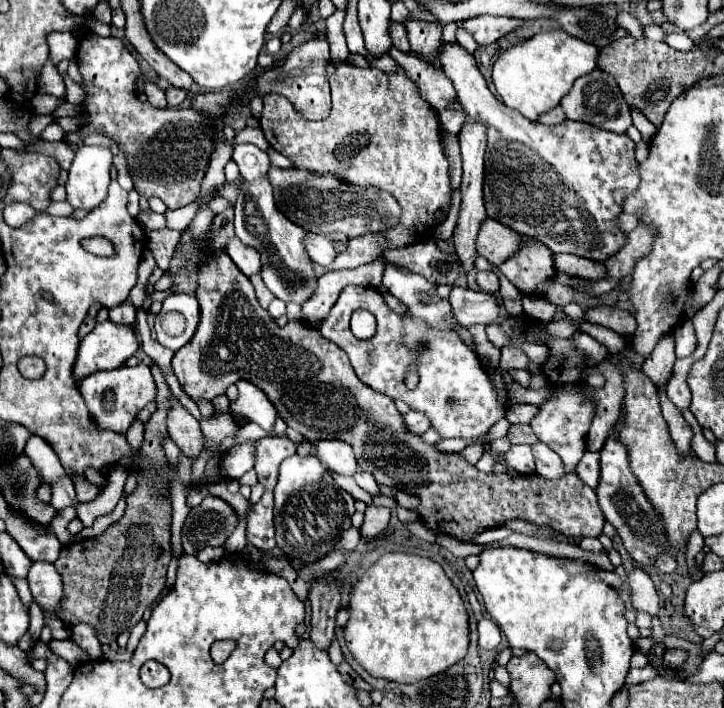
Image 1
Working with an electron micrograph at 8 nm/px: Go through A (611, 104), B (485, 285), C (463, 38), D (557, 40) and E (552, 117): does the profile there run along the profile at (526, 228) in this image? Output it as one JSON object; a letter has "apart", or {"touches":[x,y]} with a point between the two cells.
{"A":{"touches":[595,126]},"B":"apart","C":{"touches":[464,48]},"D":{"touches":[513,108]},"E":{"touches":[551,125]}}

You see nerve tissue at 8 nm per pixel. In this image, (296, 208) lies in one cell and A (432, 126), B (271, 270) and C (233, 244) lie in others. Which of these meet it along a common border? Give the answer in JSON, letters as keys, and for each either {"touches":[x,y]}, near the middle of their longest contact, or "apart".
{"A":{"touches":[359,187]},"B":{"touches":[277,206]},"C":"apart"}

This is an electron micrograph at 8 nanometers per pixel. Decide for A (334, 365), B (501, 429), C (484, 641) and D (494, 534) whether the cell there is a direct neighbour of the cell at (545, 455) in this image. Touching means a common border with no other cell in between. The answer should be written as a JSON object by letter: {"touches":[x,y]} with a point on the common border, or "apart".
{"A":{"touches":[549,479]},"B":"apart","C":"apart","D":"apart"}

